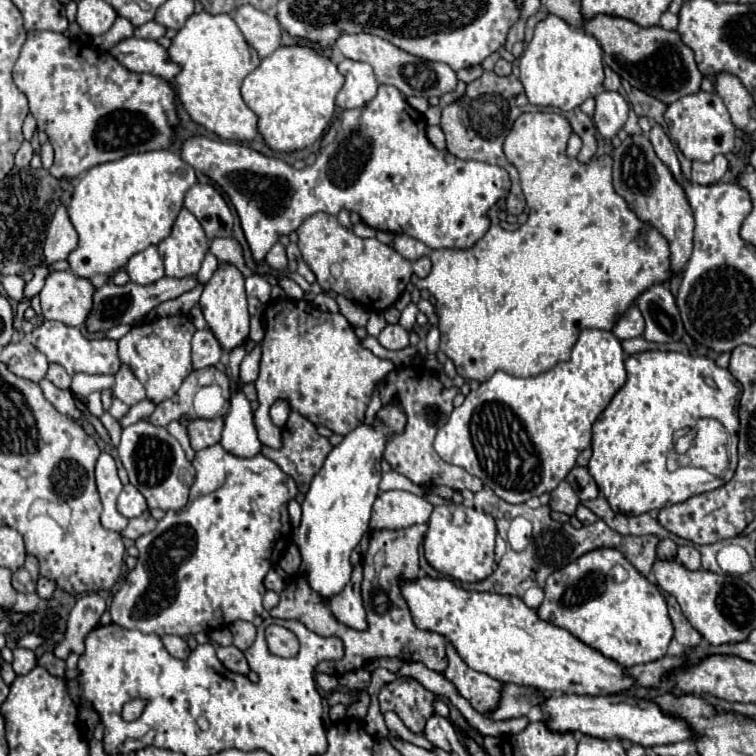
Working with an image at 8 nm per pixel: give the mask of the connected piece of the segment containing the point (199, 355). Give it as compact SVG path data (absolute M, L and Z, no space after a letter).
M205 329L193 335L193 369L205 369L217 365L221 357L221 345L215 335Z

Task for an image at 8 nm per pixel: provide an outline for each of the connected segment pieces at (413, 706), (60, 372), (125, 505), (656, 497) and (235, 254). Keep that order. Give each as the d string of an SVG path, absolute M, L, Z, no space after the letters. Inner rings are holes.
M411 677L395 679L393 683L387 683L379 693L381 711L395 711L413 733L423 733L427 719L435 713L435 699L435 693L421 687Z
M51 363L51 365L49 365L47 379L49 379L53 385L57 385L59 389L69 389L69 385L71 385L71 375L69 375L63 367L59 367L57 363Z
M125 485L117 499L117 511L127 519L139 517L147 511L147 503L145 503L143 495L133 485Z
M643 351L629 355L625 359L625 369L627 383L615 393L607 409L593 423L593 455L587 466L611 509L641 515L721 487L723 475L715 477L701 467L679 467L673 473L667 471L667 453L673 451L673 433L695 425L703 417L721 421L729 431L733 445L737 445L739 387L731 373L717 367L715 361L707 357L675 351ZM707 379L713 379L715 387L711 387Z
M227 237L227 239L213 239L209 251L219 259L219 263L233 263L245 277L251 275L251 271L245 267L241 247L239 247L239 243L237 243L233 237Z

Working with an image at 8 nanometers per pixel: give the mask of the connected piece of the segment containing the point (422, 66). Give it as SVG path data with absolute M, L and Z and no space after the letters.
M359 33L359 35L341 35L335 45L345 57L355 59L355 61L365 61L373 67L375 77L379 83L393 85L397 87L405 97L417 95L417 97L433 97L433 95L445 95L451 93L457 83L455 83L455 71L447 63L435 63L435 61L425 61L415 55L409 55L407 51L395 47L387 39L381 39L377 35L369 33Z

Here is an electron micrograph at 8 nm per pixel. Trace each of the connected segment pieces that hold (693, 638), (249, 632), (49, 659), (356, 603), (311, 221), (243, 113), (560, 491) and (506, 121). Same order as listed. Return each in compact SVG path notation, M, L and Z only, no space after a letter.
M665 595L665 601L667 601L667 607L669 607L669 617L671 617L671 623L673 623L673 629L675 629L675 639L683 645L683 647L697 647L701 643L701 635L689 625L689 621L683 617L681 609L679 609L679 603L671 597L671 595Z
M235 621L229 625L231 633L233 633L233 645L241 651L247 651L251 647L251 643L255 641L255 625L249 621Z
M45 653L41 659L39 659L39 665L45 667L49 673L57 675L57 677L63 677L63 671L65 671L65 661L53 657L53 653Z
M353 567L351 581L329 603L329 609L331 609L333 617L339 623L343 623L343 625L347 625L351 629L357 629L357 631L367 629L365 609L363 609L363 601L361 601L361 579L363 579L361 567Z
M315 213L299 229L299 251L307 267L315 273L317 283L327 291L333 289L349 301L361 305L371 313L381 313L395 305L399 295L405 291L411 275L425 278L431 271L431 260L423 257L407 261L393 247L377 239L361 239L351 229L339 225L337 217L327 213Z
M207 11L189 15L185 25L171 39L167 53L169 61L181 67L175 75L177 97L195 123L229 141L249 141L257 137L257 115L245 105L239 89L261 59L229 15L211 15Z
M561 481L557 485L557 489L551 491L551 503L549 503L549 507L553 511L567 513L567 515L575 515L577 505L579 505L579 497L575 495L573 487L567 481Z
M485 71L479 79L475 79L467 85L467 91L459 101L455 101L443 109L443 117L441 117L441 129L447 137L447 151L451 155L455 155L459 159L475 159L475 161L499 165L509 173L511 191L507 195L507 211L513 215L519 215L523 211L525 197L521 193L521 185L519 185L521 181L519 181L517 169L505 159L503 141L505 141L507 133L511 131L513 121L525 111L533 111L533 107L529 105L527 97L525 97L521 81L515 75L499 77L493 71Z

